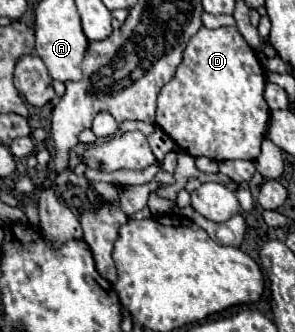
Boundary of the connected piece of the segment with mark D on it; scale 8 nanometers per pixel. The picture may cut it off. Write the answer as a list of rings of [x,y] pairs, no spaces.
[[[203,26],[191,36],[183,52],[183,62],[171,82],[161,88],[155,122],[193,158],[207,156],[217,162],[255,160],[269,122],[263,88],[265,70],[237,28],[223,26],[209,30]]]

